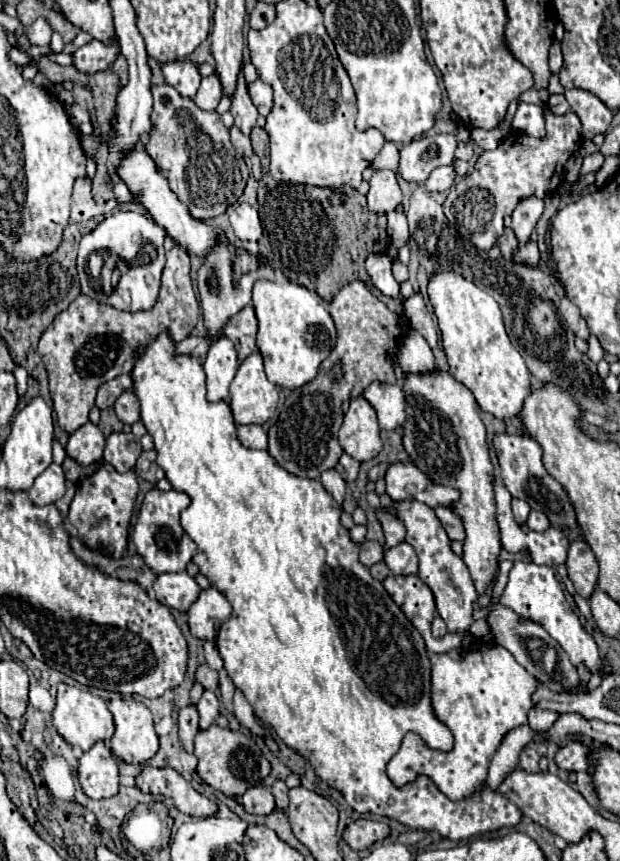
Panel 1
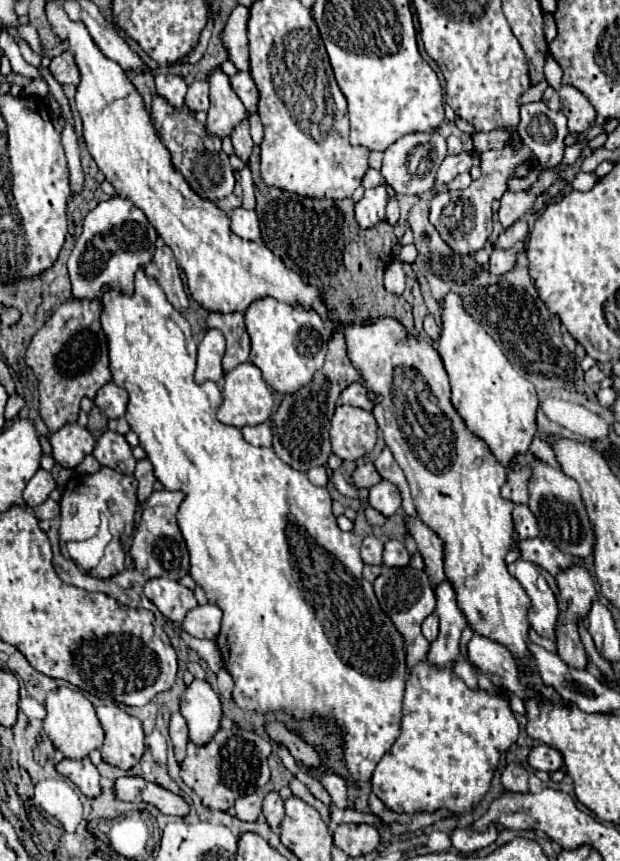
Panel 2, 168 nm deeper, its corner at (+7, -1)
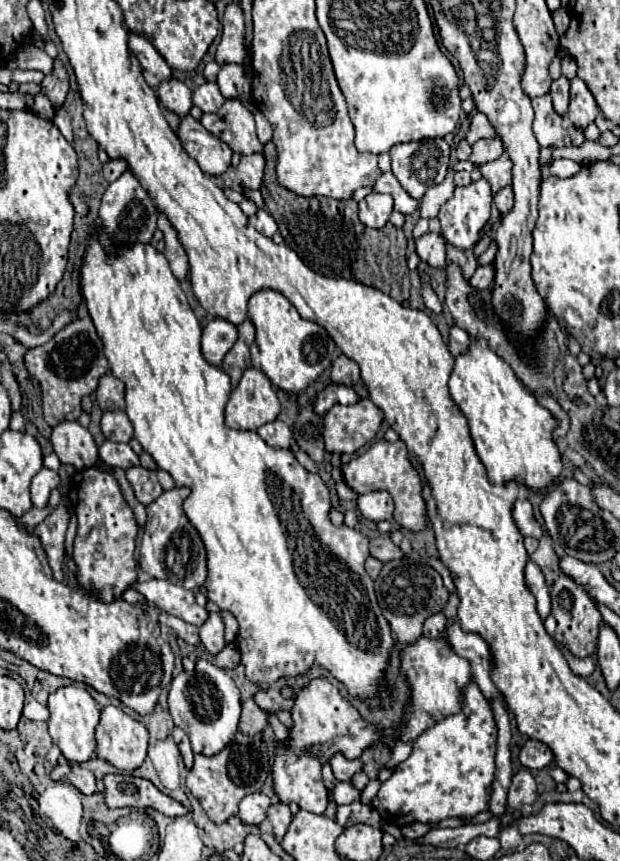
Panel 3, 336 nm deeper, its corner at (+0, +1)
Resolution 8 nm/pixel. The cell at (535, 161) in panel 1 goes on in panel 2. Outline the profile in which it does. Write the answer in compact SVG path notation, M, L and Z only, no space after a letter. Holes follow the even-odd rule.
M509 145L499 151L485 151L481 153L481 177L477 181L473 181L465 191L445 191L431 199L429 221L455 253L473 255L475 251L485 247L493 231L491 201L501 199L501 195L507 191L507 179L511 171L529 159L533 159L533 153L527 145L523 145L519 151L513 151Z

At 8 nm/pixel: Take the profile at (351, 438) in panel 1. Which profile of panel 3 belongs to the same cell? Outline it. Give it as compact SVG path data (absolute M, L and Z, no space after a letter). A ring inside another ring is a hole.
M360 399L356 405L334 405L324 415L324 443L330 453L356 453L372 441L380 429L382 411L370 401Z

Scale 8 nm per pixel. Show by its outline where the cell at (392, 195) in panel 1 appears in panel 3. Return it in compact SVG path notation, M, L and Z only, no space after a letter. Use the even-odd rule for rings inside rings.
M370 193L358 205L360 205L360 221L372 229L382 229L392 215L392 197L384 193Z

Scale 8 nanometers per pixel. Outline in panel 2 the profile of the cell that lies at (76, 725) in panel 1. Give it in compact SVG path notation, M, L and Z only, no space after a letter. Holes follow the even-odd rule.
M59 687L49 691L45 699L47 717L43 719L43 731L47 733L49 741L59 749L67 759L83 759L93 749L99 749L103 743L103 729L95 715L95 709L89 699L85 699L79 691L69 687Z

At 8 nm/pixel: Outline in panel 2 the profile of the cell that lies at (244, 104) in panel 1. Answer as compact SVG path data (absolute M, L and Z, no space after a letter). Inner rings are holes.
M243 121L241 125L235 127L235 131L231 135L231 141L233 141L233 147L235 147L235 155L247 165L251 149L253 149L253 141L251 141L251 135L249 135L247 121Z

